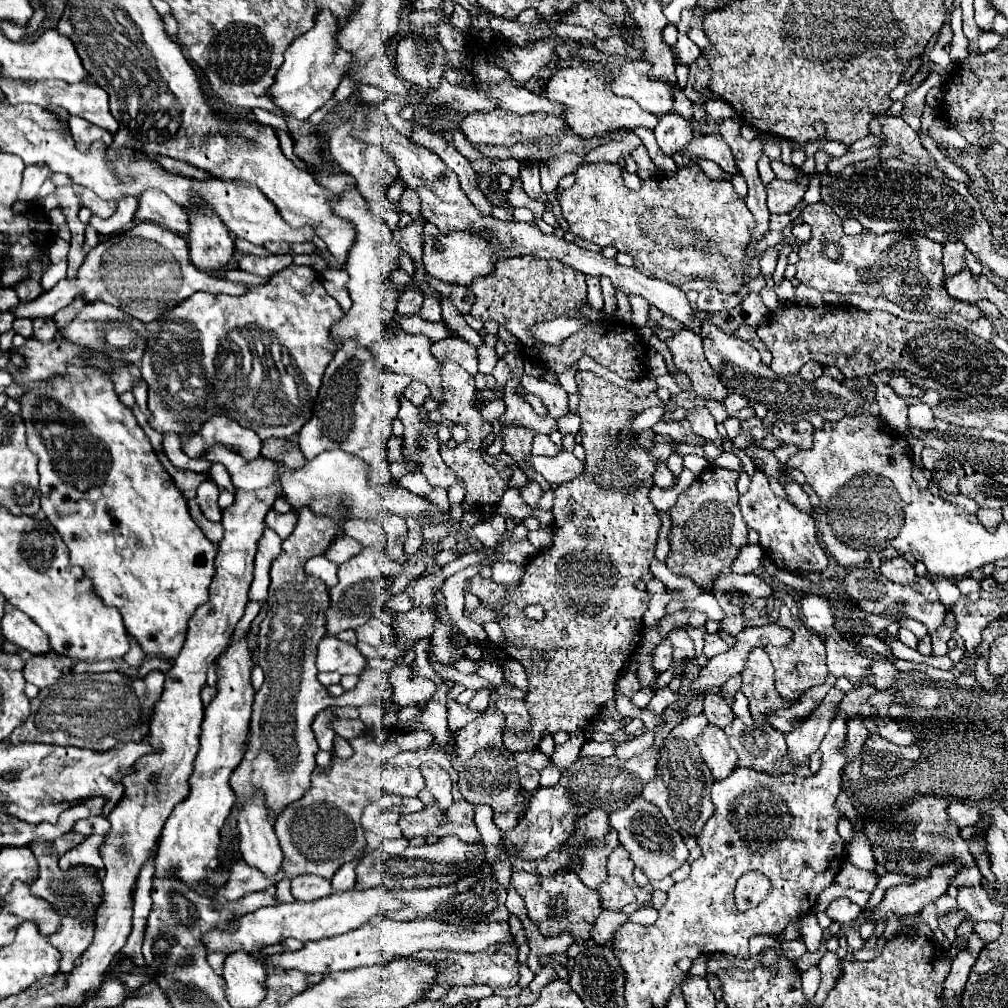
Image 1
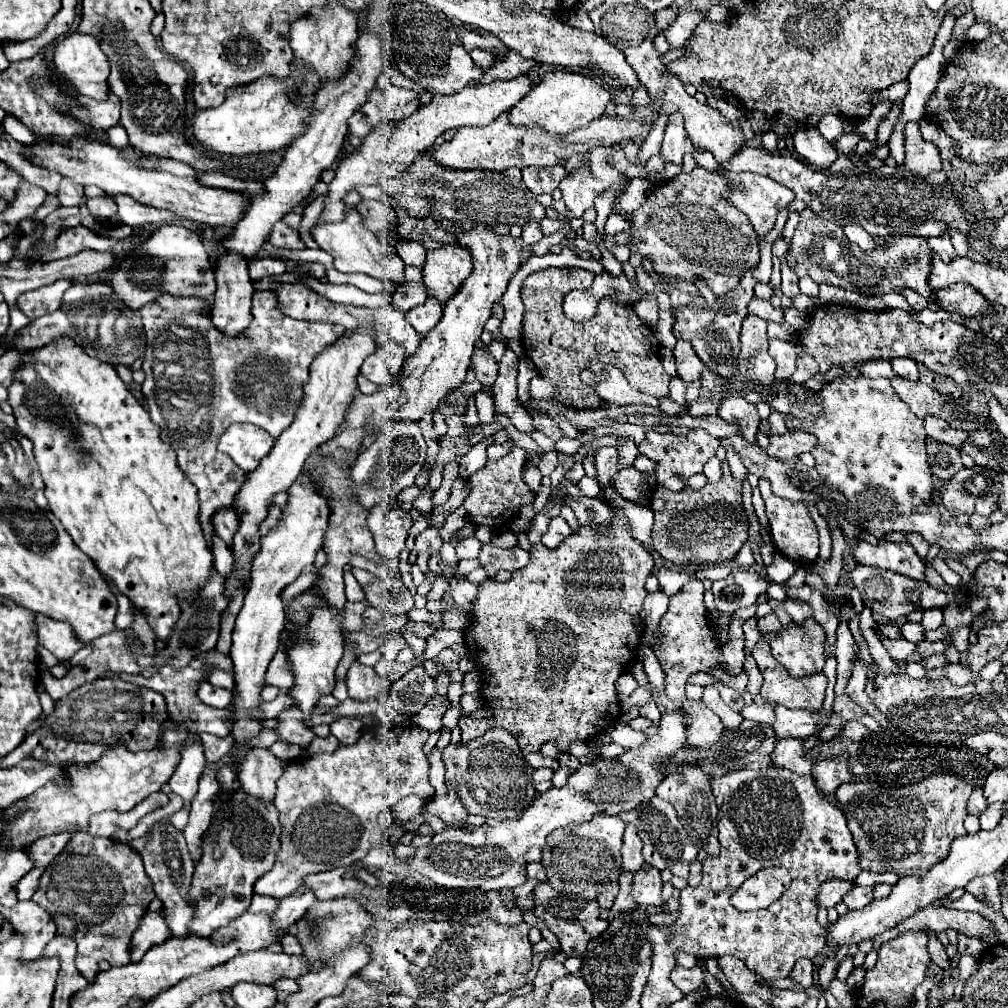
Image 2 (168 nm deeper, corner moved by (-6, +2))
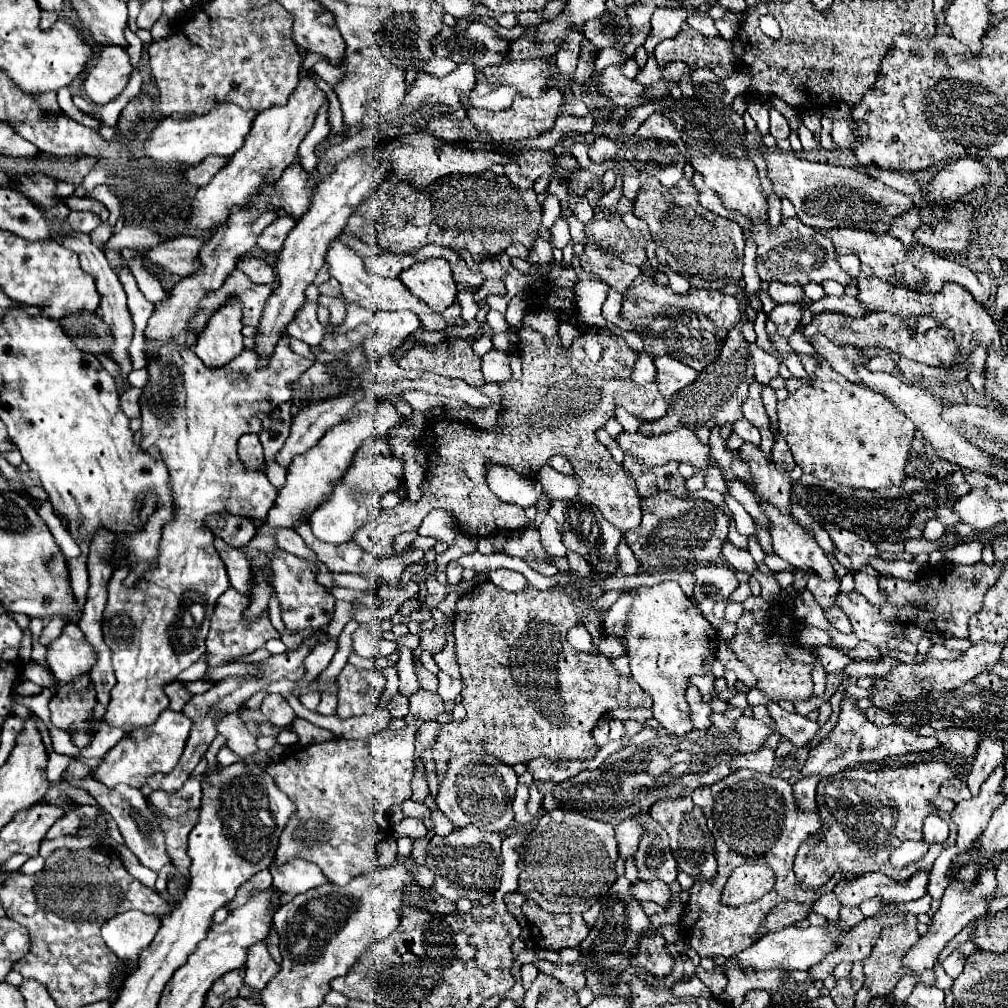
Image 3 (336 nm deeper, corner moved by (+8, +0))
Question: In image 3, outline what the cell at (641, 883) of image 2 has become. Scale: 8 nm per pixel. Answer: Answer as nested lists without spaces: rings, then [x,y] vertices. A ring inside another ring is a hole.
[[[652,880],[652,882],[634,882],[630,888],[632,896],[642,902],[642,900],[652,900],[656,904],[660,904],[662,908],[668,908],[668,904],[672,902],[672,892],[670,886],[662,880]]]

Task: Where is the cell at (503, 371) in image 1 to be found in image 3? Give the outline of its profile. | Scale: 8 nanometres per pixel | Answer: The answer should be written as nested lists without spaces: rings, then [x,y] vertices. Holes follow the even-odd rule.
[[[492,348],[482,356],[482,372],[486,382],[500,382],[500,380],[510,380],[512,370],[510,370],[510,356],[504,350]]]

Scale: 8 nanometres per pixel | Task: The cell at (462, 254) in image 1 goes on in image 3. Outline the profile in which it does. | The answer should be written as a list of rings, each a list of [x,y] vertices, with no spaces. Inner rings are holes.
[[[430,258],[418,262],[416,266],[404,270],[398,280],[422,302],[426,302],[434,312],[444,312],[458,294],[456,282],[452,278],[450,264],[442,258]]]

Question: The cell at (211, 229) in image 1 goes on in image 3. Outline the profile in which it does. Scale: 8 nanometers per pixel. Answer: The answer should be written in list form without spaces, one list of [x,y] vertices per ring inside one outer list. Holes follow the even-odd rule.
[[[230,300],[222,310],[208,318],[206,330],[194,344],[196,356],[208,368],[220,368],[232,362],[244,350],[242,336],[242,306],[238,300]]]

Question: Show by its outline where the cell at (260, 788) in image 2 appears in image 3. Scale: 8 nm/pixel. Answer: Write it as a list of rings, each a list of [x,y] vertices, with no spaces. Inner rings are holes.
[[[230,712],[218,722],[218,734],[228,738],[228,748],[234,750],[236,754],[240,754],[240,758],[244,762],[254,762],[252,754],[258,750],[256,738],[248,732],[248,728],[244,726],[238,712]]]

